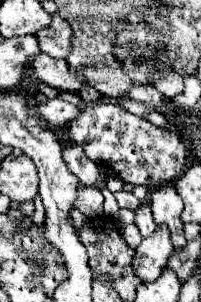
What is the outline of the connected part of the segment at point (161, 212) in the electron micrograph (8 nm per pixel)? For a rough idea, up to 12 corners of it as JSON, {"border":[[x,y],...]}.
{"border":[[173,184],[153,190],[155,222],[167,224],[175,248],[183,248],[183,202]]}

